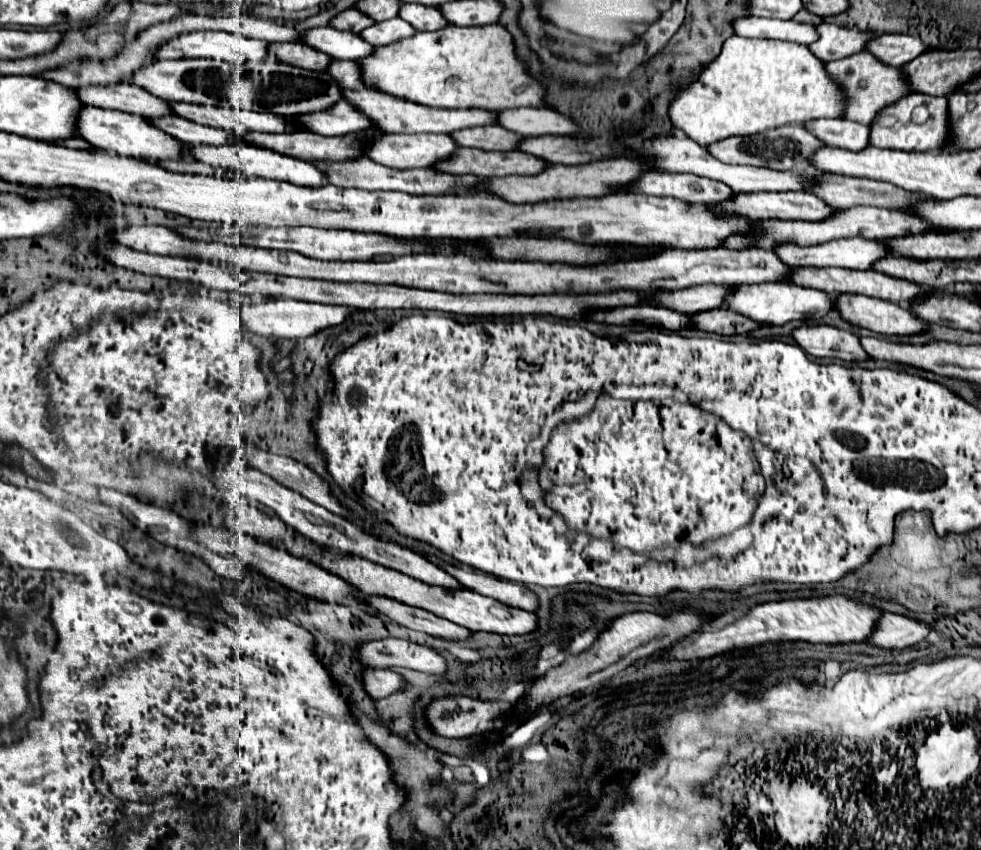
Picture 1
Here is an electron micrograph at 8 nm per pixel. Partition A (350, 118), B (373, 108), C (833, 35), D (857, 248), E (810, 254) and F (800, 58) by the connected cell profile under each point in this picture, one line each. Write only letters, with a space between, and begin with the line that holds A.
A
B
C
D E
F

